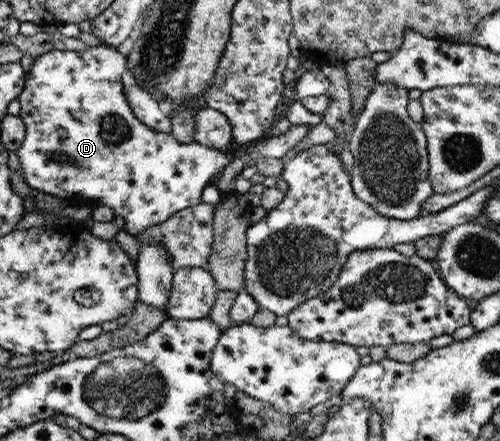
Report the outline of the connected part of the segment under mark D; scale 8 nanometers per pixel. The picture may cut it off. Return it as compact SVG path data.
M107 45L90 46L85 51L54 48L47 54L35 57L25 78L24 89L17 98L21 104L18 116L27 126L27 137L16 152L23 168L25 183L31 189L71 200L81 206L108 206L115 212L115 217L123 218L124 230L131 235L141 234L149 226L165 222L179 210L199 204L206 186L246 150L249 150L250 157L282 158L307 138L313 128L305 124L291 125L285 135L265 137L229 158L202 143L181 143L172 134L157 133L136 118L121 82L127 60L122 53Z

